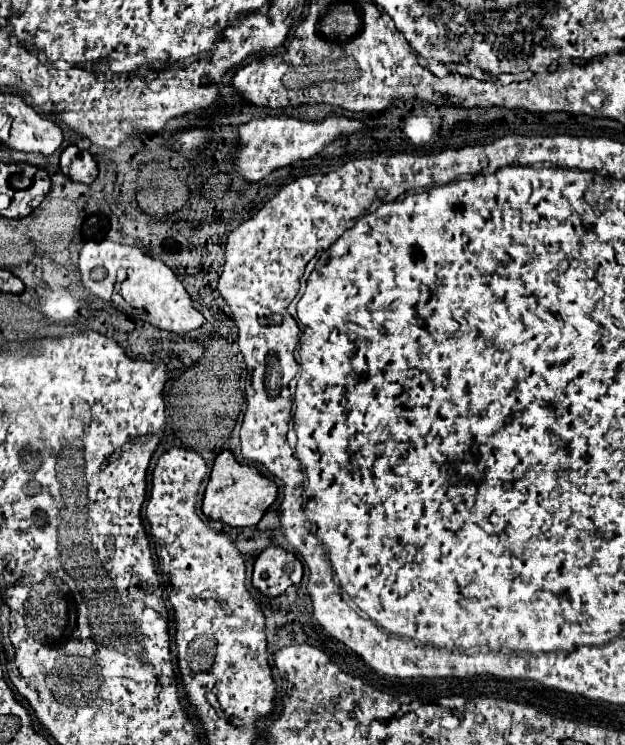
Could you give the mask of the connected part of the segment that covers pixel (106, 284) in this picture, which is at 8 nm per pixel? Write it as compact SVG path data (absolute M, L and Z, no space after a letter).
M89 241L81 247L79 253L79 273L83 285L99 299L109 303L125 303L125 311L139 313L141 321L151 323L157 329L187 333L199 329L205 323L205 317L191 305L191 297L175 273L137 247L127 247L111 241Z

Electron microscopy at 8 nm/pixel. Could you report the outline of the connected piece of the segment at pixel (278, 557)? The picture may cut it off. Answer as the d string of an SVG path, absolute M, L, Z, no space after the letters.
M269 547L255 559L253 587L267 597L277 597L285 593L287 587L301 583L301 577L301 561L281 547Z

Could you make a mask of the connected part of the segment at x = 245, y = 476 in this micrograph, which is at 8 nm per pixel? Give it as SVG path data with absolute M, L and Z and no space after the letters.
M221 451L215 457L213 471L203 495L203 513L209 519L221 521L223 525L229 527L247 527L259 523L267 507L275 501L275 497L277 497L277 485L273 481L263 477L253 467L239 465L231 451Z

